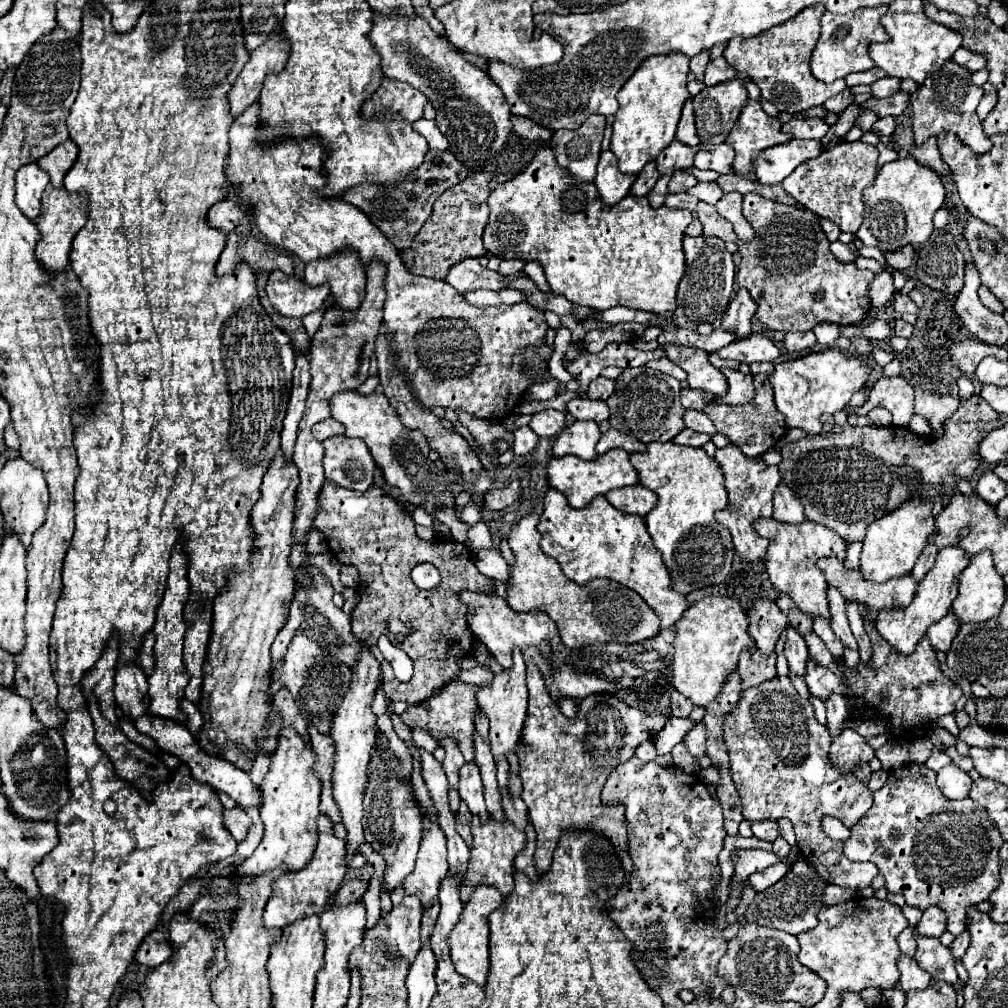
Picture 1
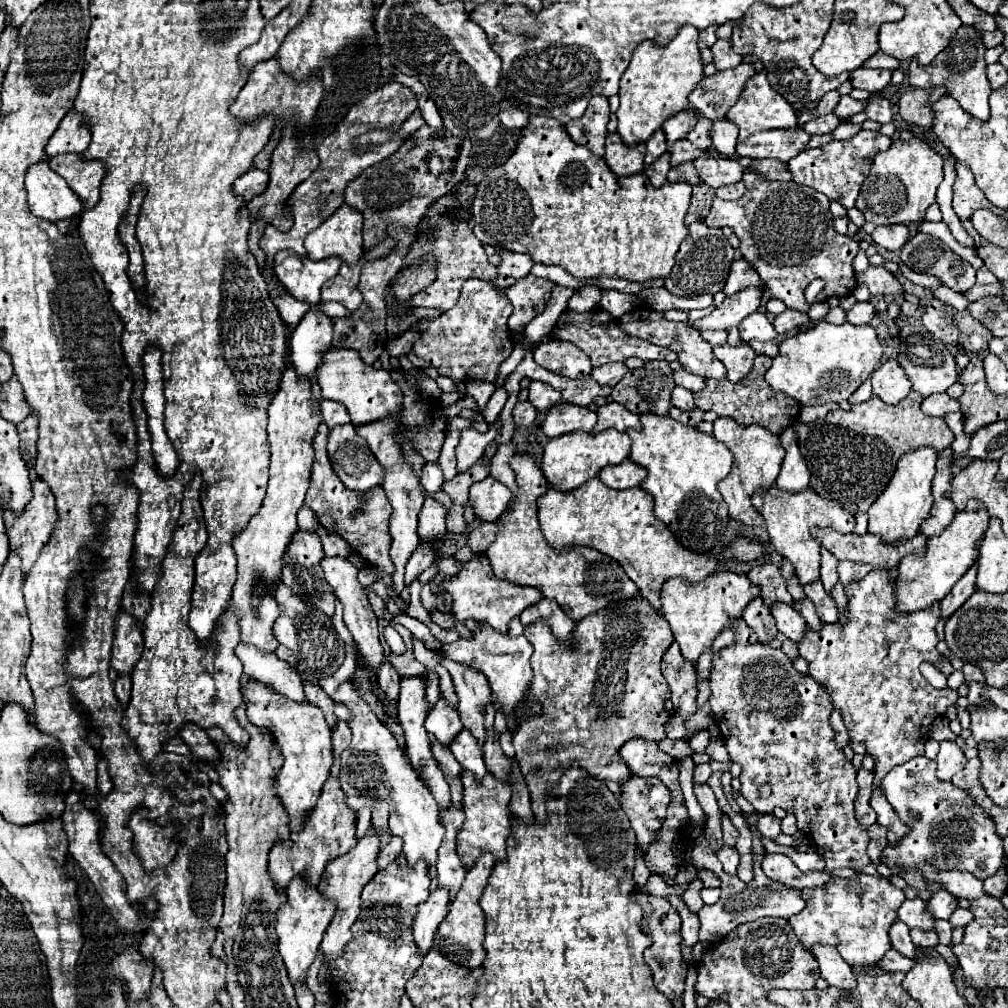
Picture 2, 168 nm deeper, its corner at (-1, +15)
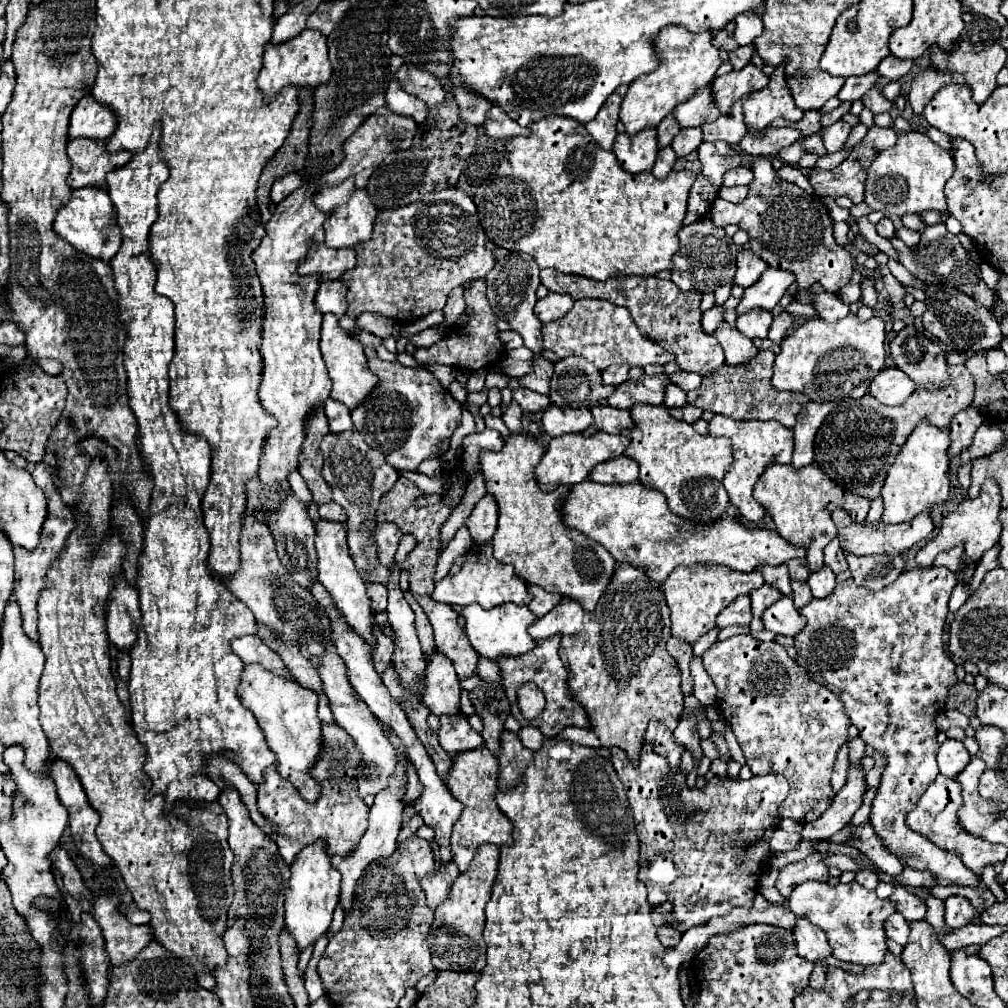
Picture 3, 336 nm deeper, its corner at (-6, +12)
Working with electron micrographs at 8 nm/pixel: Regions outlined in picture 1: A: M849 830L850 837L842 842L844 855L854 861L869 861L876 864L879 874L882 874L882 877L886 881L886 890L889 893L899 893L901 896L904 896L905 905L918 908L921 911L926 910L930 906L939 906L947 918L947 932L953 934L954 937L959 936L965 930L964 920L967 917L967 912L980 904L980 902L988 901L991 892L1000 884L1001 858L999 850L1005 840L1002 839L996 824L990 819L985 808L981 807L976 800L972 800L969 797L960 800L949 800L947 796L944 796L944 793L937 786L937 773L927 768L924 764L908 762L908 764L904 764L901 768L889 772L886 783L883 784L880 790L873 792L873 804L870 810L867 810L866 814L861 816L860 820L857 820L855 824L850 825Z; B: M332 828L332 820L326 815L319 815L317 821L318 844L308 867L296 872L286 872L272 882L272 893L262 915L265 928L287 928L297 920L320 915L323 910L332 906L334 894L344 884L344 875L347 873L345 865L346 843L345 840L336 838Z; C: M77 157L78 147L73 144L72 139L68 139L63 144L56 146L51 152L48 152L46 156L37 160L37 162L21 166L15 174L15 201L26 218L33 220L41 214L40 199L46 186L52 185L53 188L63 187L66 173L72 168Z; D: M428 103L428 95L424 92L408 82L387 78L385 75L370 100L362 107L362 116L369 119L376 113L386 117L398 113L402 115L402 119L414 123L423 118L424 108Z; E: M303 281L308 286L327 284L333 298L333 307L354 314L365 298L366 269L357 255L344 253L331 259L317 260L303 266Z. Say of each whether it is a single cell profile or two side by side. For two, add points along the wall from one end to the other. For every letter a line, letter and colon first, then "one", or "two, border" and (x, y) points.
A: one
B: one
C: two, border (36, 163), (48, 174), (49, 184)
D: one
E: one

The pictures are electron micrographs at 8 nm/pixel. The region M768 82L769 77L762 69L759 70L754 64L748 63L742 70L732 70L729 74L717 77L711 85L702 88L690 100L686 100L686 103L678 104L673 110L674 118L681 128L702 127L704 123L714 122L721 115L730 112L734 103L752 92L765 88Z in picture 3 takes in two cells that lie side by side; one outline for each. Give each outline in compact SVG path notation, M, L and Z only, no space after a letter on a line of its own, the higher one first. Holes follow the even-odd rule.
M748 63L742 70L732 70L719 76L711 83L712 99L720 115L730 112L732 105L744 96L752 94L765 86L769 77L754 64Z
M711 85L699 90L690 100L686 100L686 103L678 104L673 115L681 128L702 127L704 123L717 120L721 115L712 99Z

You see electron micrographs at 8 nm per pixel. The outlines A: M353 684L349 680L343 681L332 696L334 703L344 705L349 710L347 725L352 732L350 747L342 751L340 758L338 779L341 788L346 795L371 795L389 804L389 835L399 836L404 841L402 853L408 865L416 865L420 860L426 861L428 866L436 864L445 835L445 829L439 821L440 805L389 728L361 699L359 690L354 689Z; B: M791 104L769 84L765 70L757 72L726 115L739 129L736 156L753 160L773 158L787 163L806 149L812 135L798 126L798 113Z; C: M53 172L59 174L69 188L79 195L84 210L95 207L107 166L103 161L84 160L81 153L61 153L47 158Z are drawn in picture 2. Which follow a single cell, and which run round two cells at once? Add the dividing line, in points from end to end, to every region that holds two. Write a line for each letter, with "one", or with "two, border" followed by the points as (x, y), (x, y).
A: one
B: two, border (797, 126), (756, 130), (738, 142)
C: one

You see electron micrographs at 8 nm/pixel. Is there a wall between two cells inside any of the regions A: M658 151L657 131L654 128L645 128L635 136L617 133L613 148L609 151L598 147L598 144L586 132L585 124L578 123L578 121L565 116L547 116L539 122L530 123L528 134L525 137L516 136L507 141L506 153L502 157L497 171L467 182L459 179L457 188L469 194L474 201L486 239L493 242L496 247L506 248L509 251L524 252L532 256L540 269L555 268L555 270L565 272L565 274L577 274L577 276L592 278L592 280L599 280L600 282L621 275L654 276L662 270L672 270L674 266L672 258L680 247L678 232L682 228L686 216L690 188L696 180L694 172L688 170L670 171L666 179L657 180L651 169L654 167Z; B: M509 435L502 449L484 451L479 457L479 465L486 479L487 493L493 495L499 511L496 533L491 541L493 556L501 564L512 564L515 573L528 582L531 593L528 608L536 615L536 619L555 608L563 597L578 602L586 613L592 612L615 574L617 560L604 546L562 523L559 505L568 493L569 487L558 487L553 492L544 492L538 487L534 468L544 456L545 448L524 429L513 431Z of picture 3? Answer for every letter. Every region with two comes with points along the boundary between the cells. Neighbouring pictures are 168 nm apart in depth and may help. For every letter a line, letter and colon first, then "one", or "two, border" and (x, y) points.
A: two, border (611, 150), (617, 162), (627, 171), (635, 173), (647, 169), (650, 170)
B: two, border (528, 585), (535, 584), (547, 591), (563, 596)

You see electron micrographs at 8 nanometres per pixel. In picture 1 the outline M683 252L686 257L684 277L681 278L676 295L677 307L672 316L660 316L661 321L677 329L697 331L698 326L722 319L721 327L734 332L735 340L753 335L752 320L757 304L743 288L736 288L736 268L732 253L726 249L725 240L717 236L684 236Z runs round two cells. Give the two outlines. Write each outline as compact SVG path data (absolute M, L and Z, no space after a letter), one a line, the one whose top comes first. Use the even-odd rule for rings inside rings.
M684 236L683 252L686 257L684 277L681 278L676 295L677 307L672 316L660 316L661 321L677 329L697 331L698 326L724 316L726 307L736 291L736 268L732 253L726 249L725 240L717 236Z
M736 288L724 316L721 318L721 327L724 330L734 332L735 340L748 338L748 336L753 335L751 326L756 310L757 304L749 296L749 293L743 288Z

